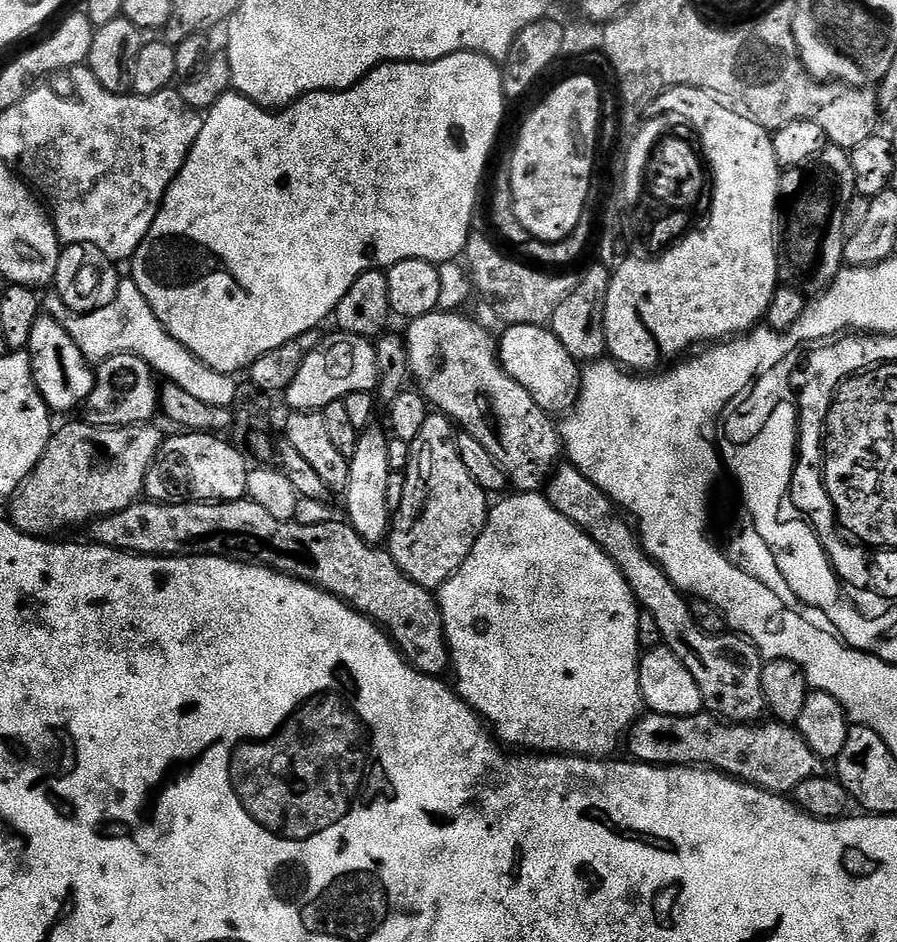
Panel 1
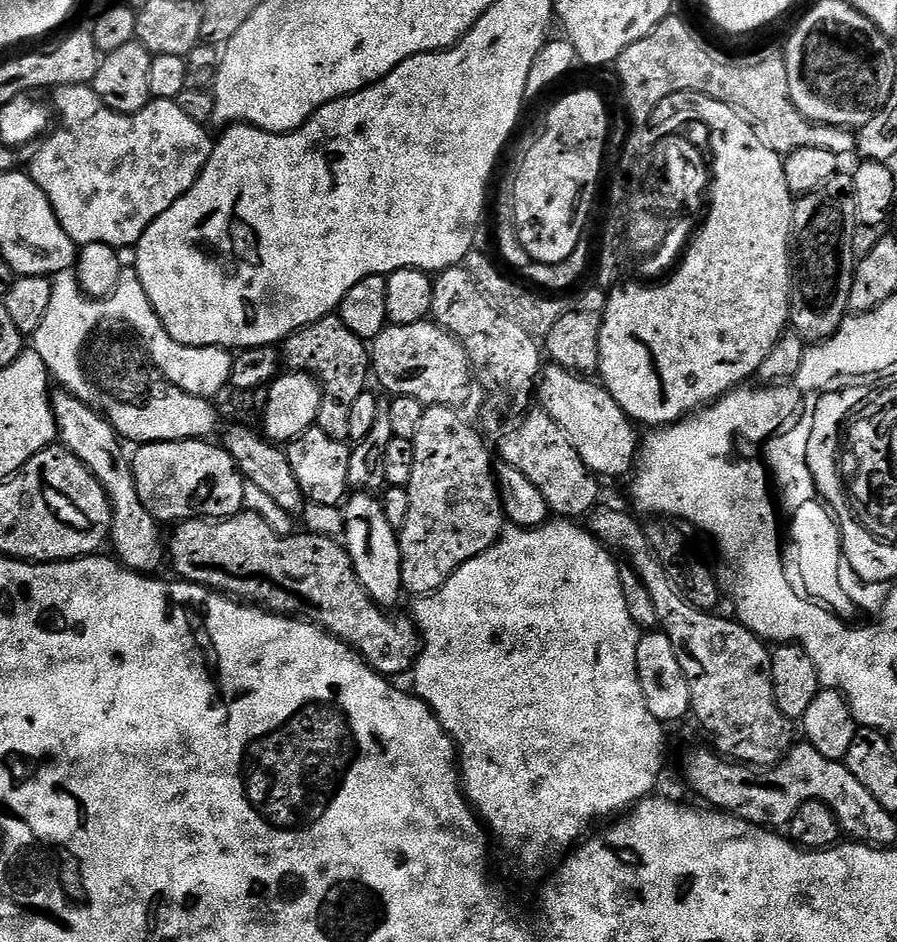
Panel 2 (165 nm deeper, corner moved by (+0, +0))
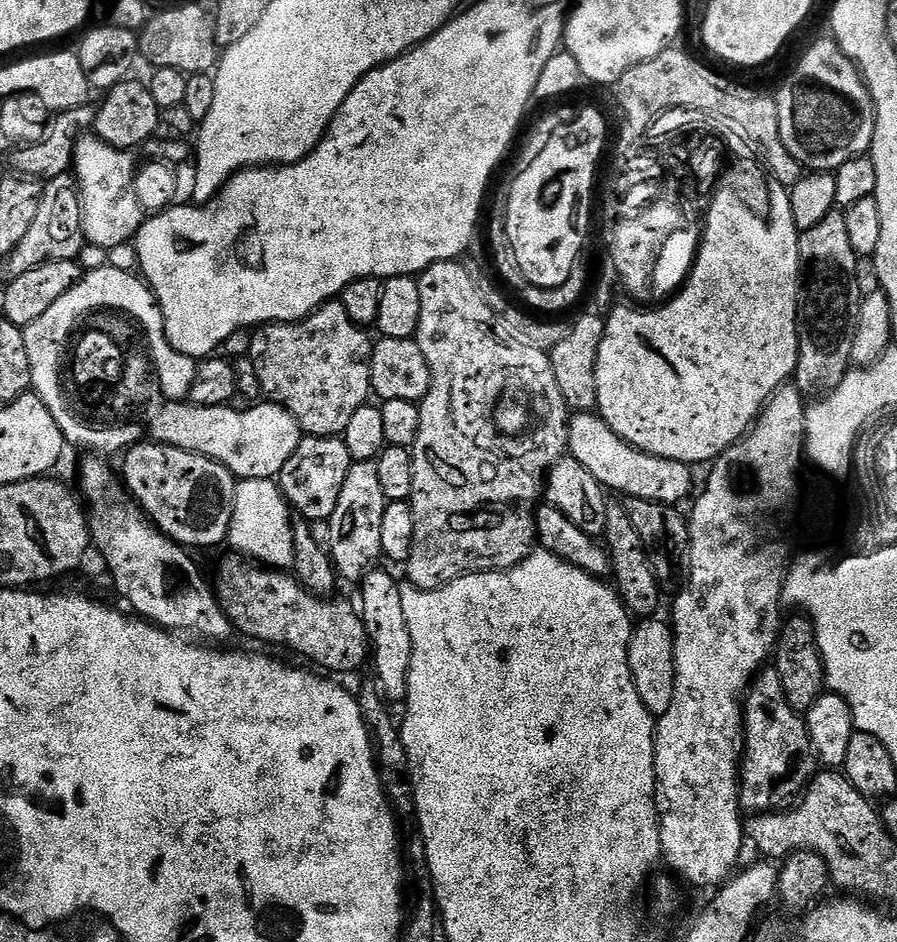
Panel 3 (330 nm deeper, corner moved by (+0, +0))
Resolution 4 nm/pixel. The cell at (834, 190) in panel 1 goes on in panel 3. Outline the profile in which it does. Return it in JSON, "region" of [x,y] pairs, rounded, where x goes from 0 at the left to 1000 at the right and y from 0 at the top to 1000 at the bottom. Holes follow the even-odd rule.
{"region":[[[930,223],[912,240],[892,246],[894,342],[887,345],[892,375],[885,407],[897,421],[910,423],[930,415],[951,390],[952,341],[961,317],[953,299],[955,275],[954,266],[948,261],[940,224]]]}

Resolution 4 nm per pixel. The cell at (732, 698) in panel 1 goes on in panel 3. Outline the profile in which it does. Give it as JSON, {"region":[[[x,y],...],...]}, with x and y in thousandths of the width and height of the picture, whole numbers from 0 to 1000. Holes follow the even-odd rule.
{"region":[[[863,707],[848,709],[829,745],[826,859],[834,864],[877,859],[904,832],[911,818],[912,804],[905,794],[900,763],[881,749],[872,732],[872,720],[867,720],[867,711]]]}

